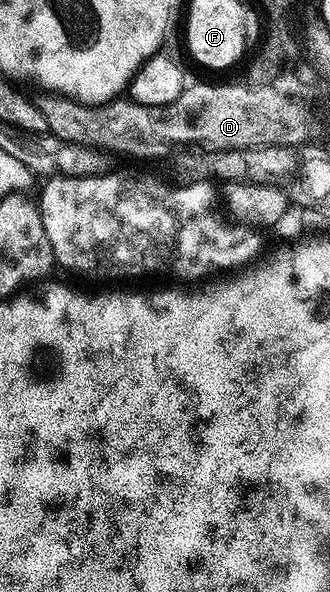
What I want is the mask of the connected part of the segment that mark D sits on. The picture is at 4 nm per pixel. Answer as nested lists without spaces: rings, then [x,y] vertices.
[[[189,83],[182,94],[166,106],[142,106],[131,98],[117,98],[106,104],[80,104],[59,94],[40,94],[35,101],[51,135],[87,148],[101,148],[117,157],[167,158],[181,146],[225,152],[271,144],[303,145],[308,136],[308,114],[299,104],[300,100],[280,88],[272,88],[271,83],[247,83]]]

